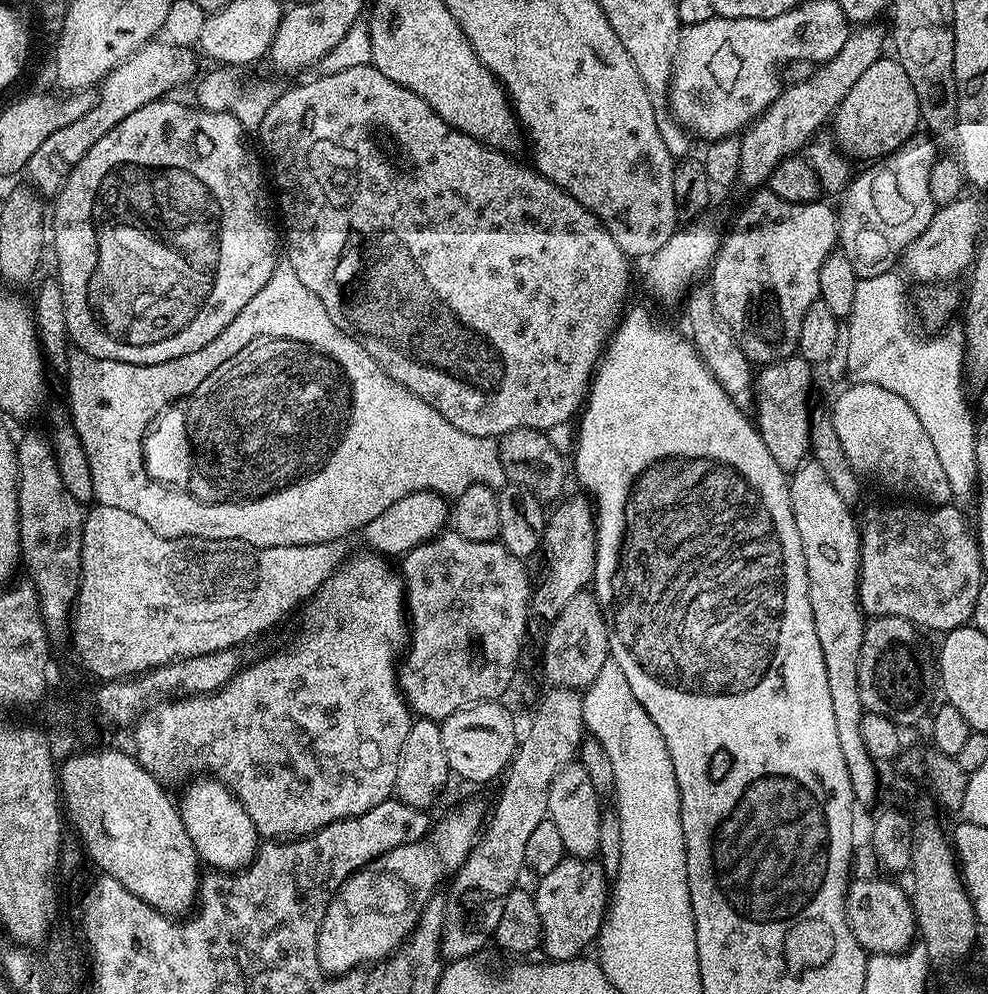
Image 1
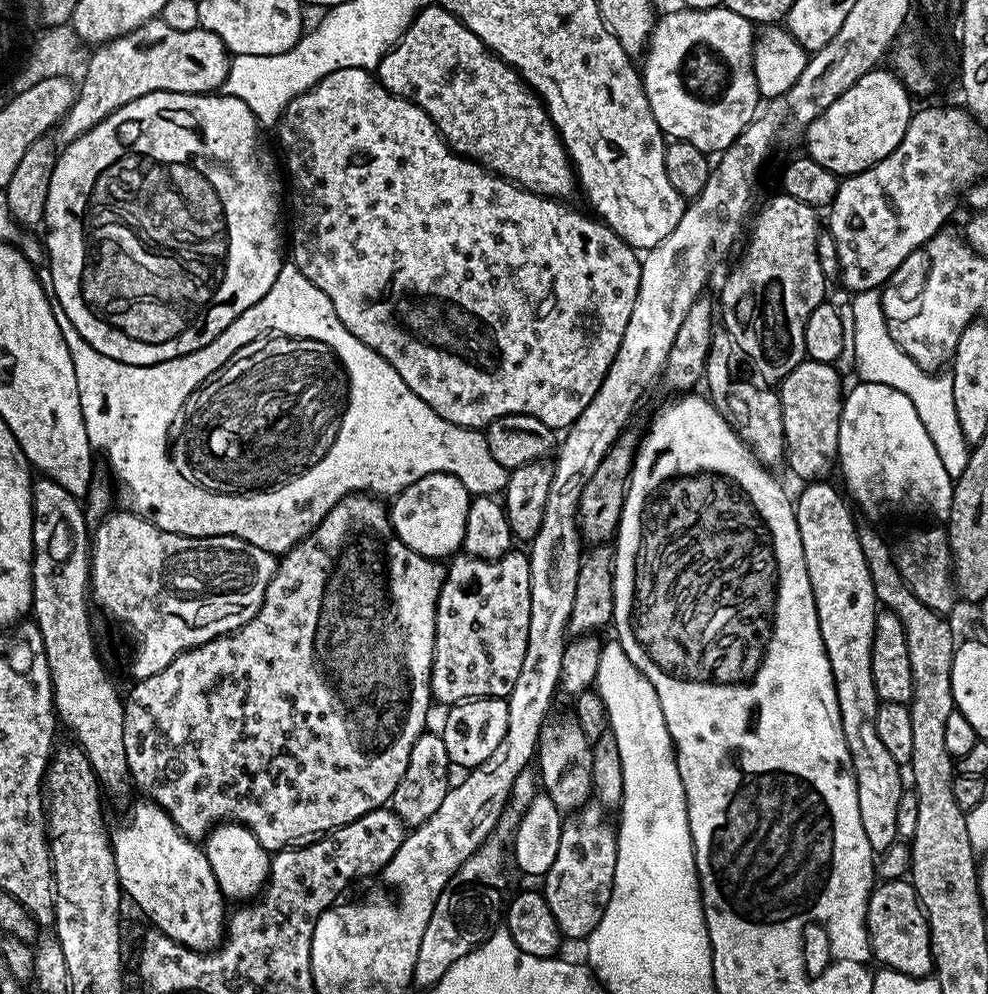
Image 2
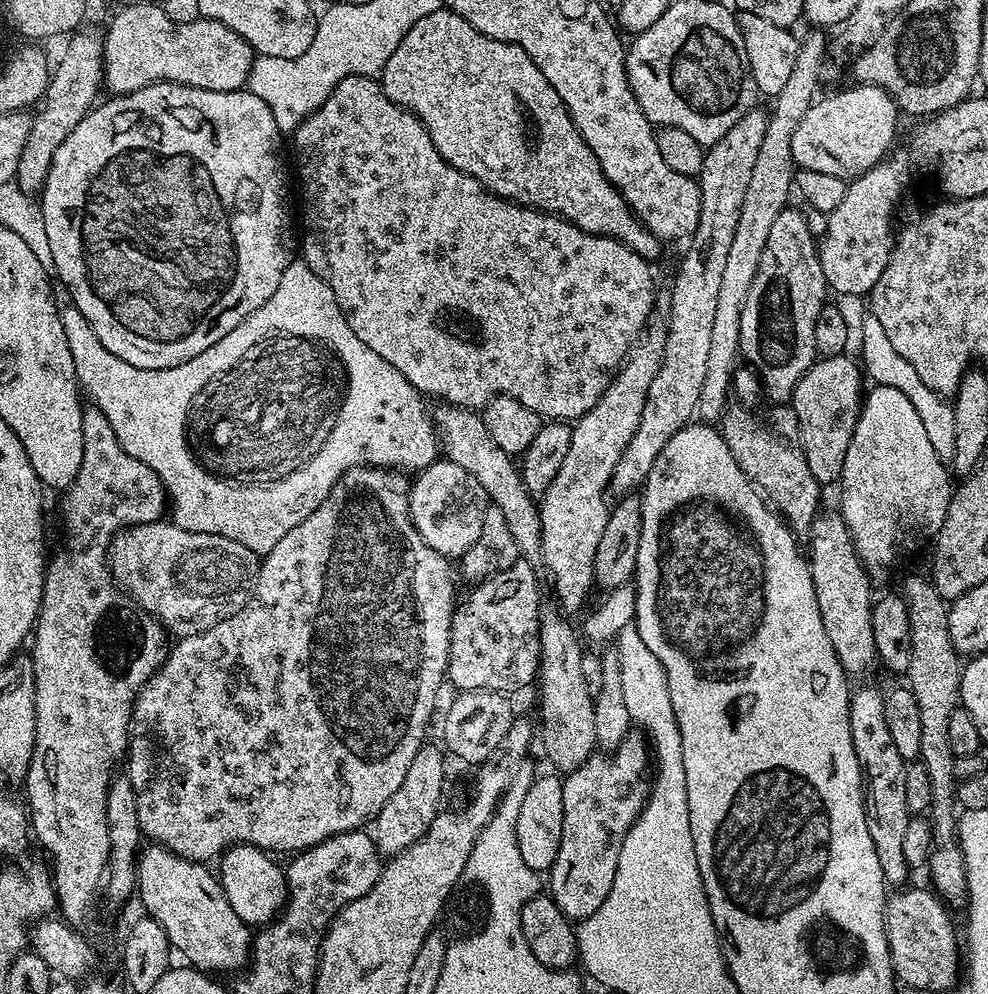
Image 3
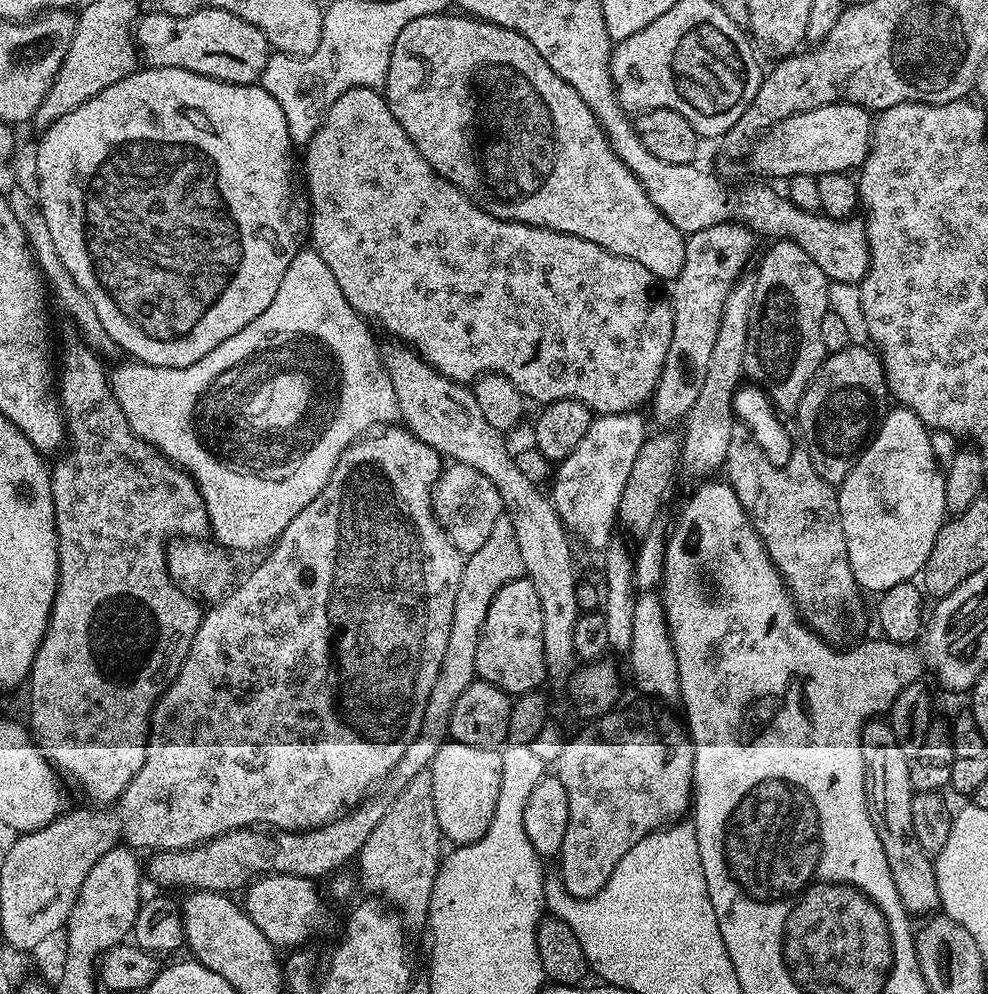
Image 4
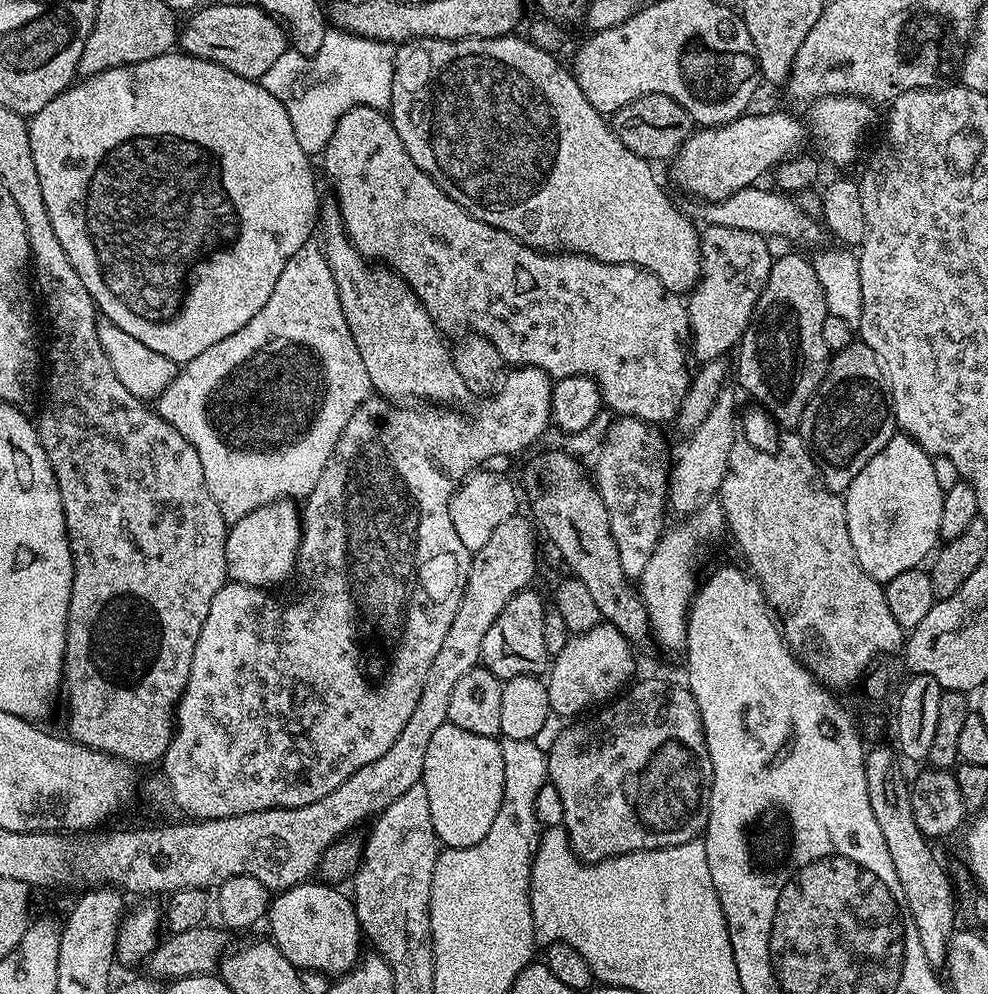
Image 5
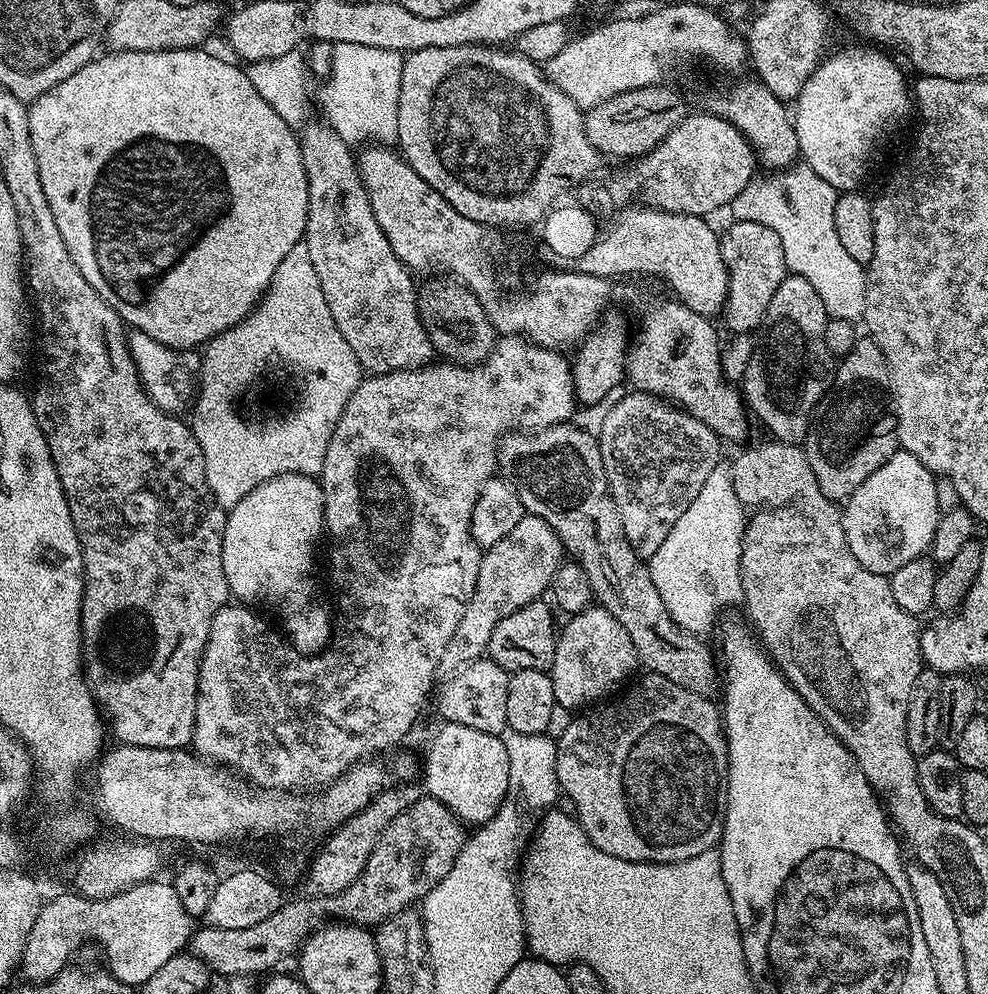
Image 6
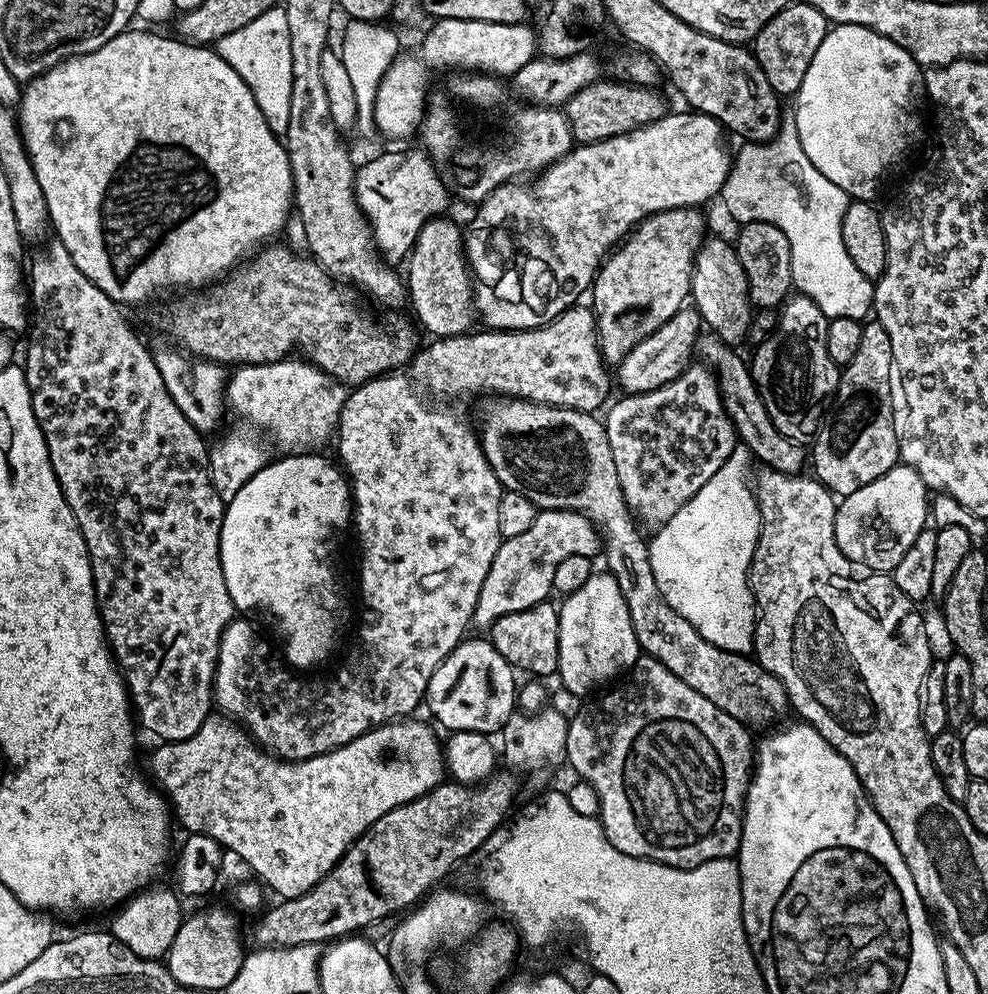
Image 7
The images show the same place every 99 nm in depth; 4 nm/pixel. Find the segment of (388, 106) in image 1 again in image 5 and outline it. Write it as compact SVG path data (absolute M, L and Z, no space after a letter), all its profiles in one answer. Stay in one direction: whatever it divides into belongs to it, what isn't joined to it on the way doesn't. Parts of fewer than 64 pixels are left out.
M357 106L346 110L346 114L342 114L342 118L337 122L334 134L330 134L330 142L324 147L322 159L324 159L324 172L332 179L332 188L336 191L334 203L340 209L340 217L344 223L348 241L360 251L365 260L383 262L397 276L401 276L420 299L437 328L445 333L456 332L459 328L468 328L464 330L486 337L498 350L498 354L502 354L505 365L537 368L545 372L547 376L551 376L553 381L571 376L586 376L598 386L601 401L607 407L609 404L616 411L617 417L637 416L639 420L647 420L652 426L663 425L663 420L671 421L675 417L683 398L687 396L690 381L690 371L688 372L690 356L686 351L686 341L690 336L688 306L677 293L666 290L666 286L662 286L662 282L658 282L654 274L633 264L598 262L593 256L579 256L578 253L567 250L559 254L545 254L539 252L537 248L526 246L518 238L506 234L506 230L498 230L474 218L469 212L462 210L462 206L458 206L454 198L445 194L438 186L438 182L430 178L430 174L414 166L410 154L406 154L406 146L402 138L398 138L398 130L394 130L391 119L381 109Z

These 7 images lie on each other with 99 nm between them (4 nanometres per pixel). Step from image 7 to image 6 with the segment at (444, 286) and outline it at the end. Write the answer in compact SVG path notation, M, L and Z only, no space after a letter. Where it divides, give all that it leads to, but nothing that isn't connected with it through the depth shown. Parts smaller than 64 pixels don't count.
M463 286L456 288L432 288L429 292L421 291L418 296L420 316L433 349L440 352L447 361L453 364L471 366L481 364L491 354L492 345L498 339L498 333L492 327L490 318L482 302Z

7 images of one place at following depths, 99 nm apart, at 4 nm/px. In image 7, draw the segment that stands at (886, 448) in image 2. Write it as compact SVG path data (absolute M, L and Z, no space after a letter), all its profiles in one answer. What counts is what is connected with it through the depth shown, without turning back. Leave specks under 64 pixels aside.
M898 462L890 471L882 474L882 478L874 478L870 486L862 486L862 490L854 490L854 494L843 497L837 503L834 538L838 542L838 550L842 550L846 558L866 566L871 572L890 574L898 566L898 562L902 562L906 550L914 546L918 534L926 531L929 520L930 490L910 465Z

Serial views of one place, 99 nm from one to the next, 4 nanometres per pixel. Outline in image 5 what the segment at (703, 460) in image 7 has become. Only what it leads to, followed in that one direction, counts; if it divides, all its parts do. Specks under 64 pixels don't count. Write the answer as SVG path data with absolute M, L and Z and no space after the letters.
M622 416L613 421L596 460L594 483L608 511L610 534L614 534L618 546L618 562L622 562L622 570L629 581L636 582L666 531L664 512L669 511L670 473L668 444L660 433L661 429L650 426L647 420Z

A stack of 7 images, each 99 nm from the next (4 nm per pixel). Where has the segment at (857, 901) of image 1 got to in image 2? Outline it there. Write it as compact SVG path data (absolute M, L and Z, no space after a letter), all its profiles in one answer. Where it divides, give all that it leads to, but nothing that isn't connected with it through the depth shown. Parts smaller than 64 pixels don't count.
M907 879L885 880L877 883L872 889L868 899L868 912L865 914L865 922L868 929L868 943L872 945L873 957L886 968L893 968L907 976L926 976L933 971L932 939L928 929L928 919L924 916L924 910L920 906L920 900L916 897L916 891L912 889Z

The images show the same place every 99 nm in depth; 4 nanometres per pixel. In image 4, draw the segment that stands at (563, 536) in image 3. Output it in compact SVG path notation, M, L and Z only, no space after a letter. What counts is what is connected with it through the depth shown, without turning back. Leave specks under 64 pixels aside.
M633 410L608 416L597 415L590 430L586 430L586 438L578 442L574 454L559 461L557 468L560 469L556 472L550 499L565 529L588 548L602 550L613 539L612 527L616 528L618 524L619 499L631 475L638 450L642 449L646 439L640 414Z

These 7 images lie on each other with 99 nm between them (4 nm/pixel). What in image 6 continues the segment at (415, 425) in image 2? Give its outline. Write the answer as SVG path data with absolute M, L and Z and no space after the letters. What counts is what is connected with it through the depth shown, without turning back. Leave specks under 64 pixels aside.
M303 242L296 244L278 262L278 270L256 307L240 323L202 348L198 387L194 392L196 413L190 419L190 430L198 446L202 446L212 497L231 510L254 486L278 474L302 472L319 477L334 426L361 379L358 358L337 330L330 306L326 306L318 274L314 274L314 262L310 262L310 250Z

